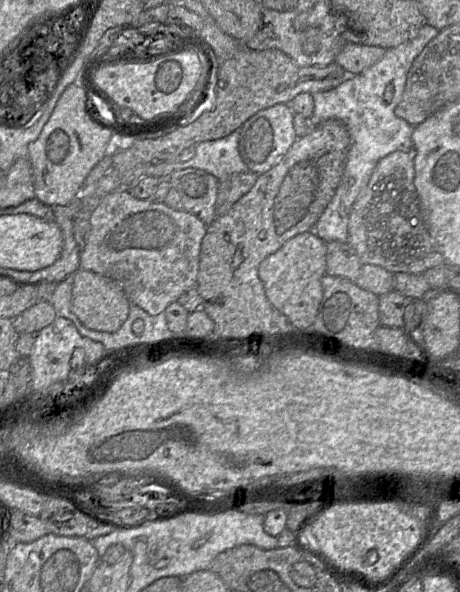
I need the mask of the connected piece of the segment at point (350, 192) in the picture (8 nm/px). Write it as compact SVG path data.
M423 25L413 39L389 48L381 60L362 73L348 76L333 89L312 94L315 103L314 113L310 118L312 127L329 119L340 120L351 137L340 184L314 228L317 236L326 243L348 242L348 223L353 205L368 184L379 161L394 151L409 151L414 148L414 126L397 117L395 108L402 100L407 75L414 60L438 33L437 28Z

